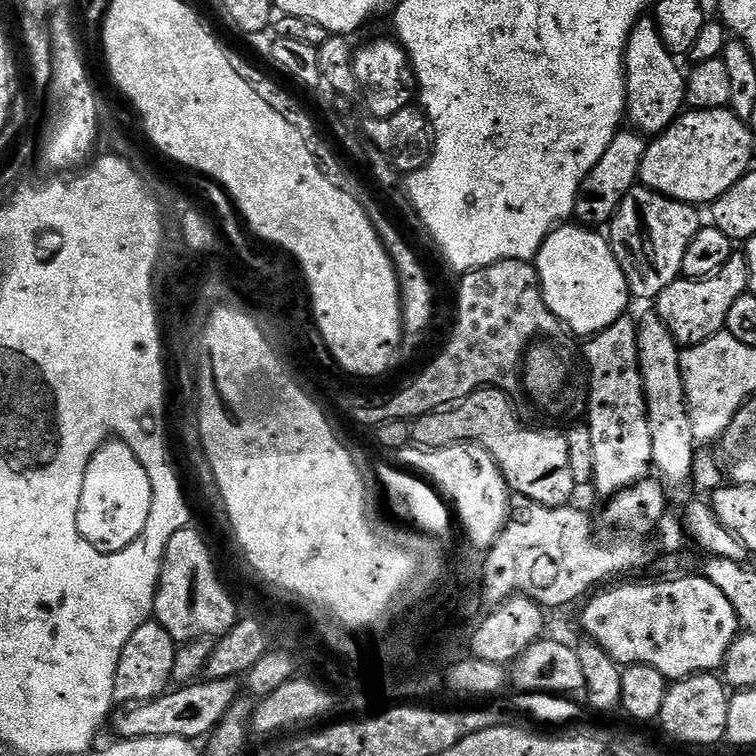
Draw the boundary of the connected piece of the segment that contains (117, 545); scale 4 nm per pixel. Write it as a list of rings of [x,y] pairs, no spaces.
[[[115,438],[101,444],[100,449],[90,458],[82,482],[82,498],[78,502],[78,518],[76,519],[82,538],[100,552],[126,550],[126,546],[130,546],[130,542],[137,540],[146,530],[146,518],[150,518],[151,505],[150,478],[142,462],[138,462],[134,450],[130,450],[130,446],[124,441]]]

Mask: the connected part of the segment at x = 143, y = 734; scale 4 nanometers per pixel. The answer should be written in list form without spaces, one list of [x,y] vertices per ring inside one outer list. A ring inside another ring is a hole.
[[[201,679],[199,682],[193,682],[183,686],[173,687],[164,693],[163,696],[154,698],[153,700],[145,700],[142,704],[135,706],[120,706],[111,713],[110,728],[112,724],[113,737],[120,740],[137,740],[138,738],[186,738],[190,741],[197,741],[198,736],[207,737],[215,732],[220,725],[226,713],[230,710],[230,706],[238,699],[236,692],[237,681],[231,680],[210,680]]]

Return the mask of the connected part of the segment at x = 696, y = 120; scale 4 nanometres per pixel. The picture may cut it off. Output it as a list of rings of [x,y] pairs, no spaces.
[[[729,107],[685,111],[677,116],[675,122],[665,132],[659,133],[649,143],[640,163],[639,183],[672,200],[681,200],[697,206],[711,205],[713,200],[726,194],[726,190],[730,190],[730,186],[734,186],[734,182],[738,182],[738,178],[745,176],[753,167],[752,132],[748,127],[749,125],[734,115]]]

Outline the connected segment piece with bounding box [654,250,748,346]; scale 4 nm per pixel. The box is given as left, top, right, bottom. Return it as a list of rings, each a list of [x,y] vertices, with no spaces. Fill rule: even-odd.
[[[733,251],[730,262],[722,266],[705,280],[676,280],[654,301],[655,315],[670,330],[670,334],[681,346],[691,346],[706,342],[714,334],[725,331],[726,314],[730,314],[730,306],[738,302],[748,292],[748,267],[743,251]]]

